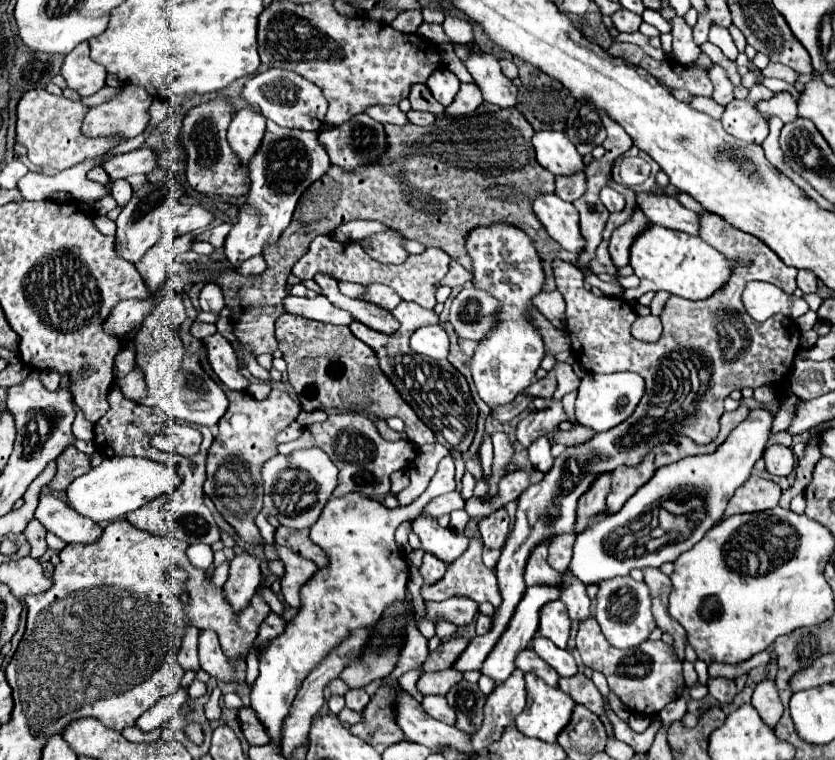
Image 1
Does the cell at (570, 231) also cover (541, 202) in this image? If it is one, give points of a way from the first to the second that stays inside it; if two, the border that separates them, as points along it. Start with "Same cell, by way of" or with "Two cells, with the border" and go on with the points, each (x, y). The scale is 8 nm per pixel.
Same cell, by way of (569, 232), (549, 222)

